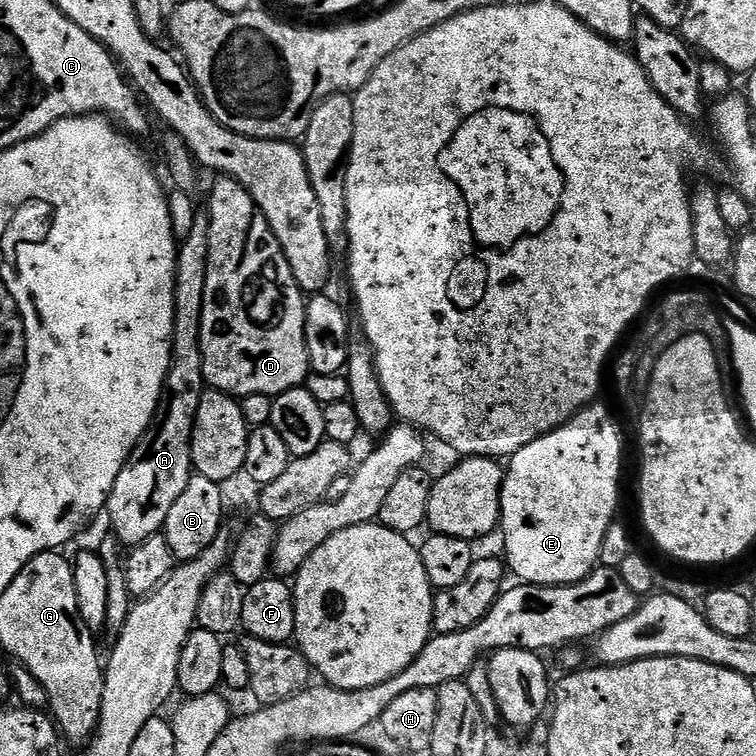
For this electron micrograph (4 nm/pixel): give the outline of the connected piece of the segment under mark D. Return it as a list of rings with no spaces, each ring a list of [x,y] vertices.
[[[217,175],[212,184],[212,193],[208,196],[206,211],[210,214],[210,230],[208,241],[210,242],[210,258],[206,266],[206,298],[202,306],[202,334],[200,345],[202,346],[202,366],[204,367],[204,379],[209,389],[217,392],[226,392],[229,396],[243,398],[250,394],[262,394],[263,396],[278,397],[292,388],[301,387],[310,375],[308,366],[308,351],[306,350],[306,338],[304,337],[304,314],[306,311],[306,296],[300,291],[298,282],[290,270],[290,262],[286,262],[286,254],[278,242],[278,238],[270,230],[266,218],[261,214],[260,208],[254,202],[254,198],[233,176]]]

